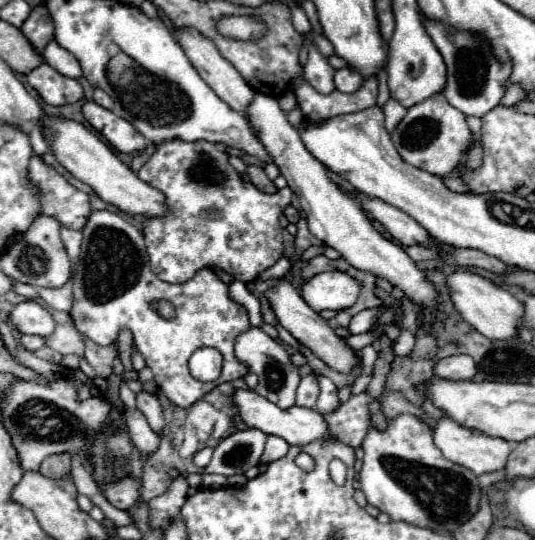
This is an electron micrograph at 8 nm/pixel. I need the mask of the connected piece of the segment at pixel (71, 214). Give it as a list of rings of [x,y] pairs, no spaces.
[[[36,154],[30,160],[30,180],[42,190],[42,214],[58,218],[60,224],[68,228],[82,230],[90,216],[88,194],[68,184],[64,176],[60,176],[54,168],[46,166]]]

